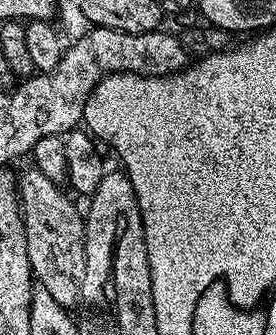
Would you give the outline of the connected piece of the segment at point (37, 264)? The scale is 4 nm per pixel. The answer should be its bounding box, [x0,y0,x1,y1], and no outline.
[17,167,85,309]

